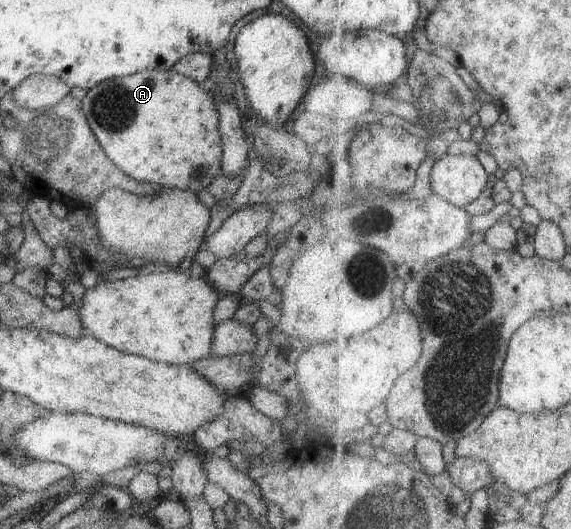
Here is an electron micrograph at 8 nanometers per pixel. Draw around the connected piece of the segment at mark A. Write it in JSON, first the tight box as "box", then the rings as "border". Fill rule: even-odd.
{"box":[81,69,223,194],"border":[[[145,69],[132,75],[110,78],[97,83],[86,91],[85,98],[82,98],[81,104],[92,133],[96,136],[106,155],[111,159],[112,163],[115,163],[125,174],[128,174],[129,177],[134,178],[136,181],[149,183],[158,188],[189,189],[197,194],[210,184],[212,178],[221,174],[223,147],[218,129],[219,113],[213,104],[212,96],[207,92],[204,84],[200,84],[188,76],[175,72],[173,69],[166,71]]]}

